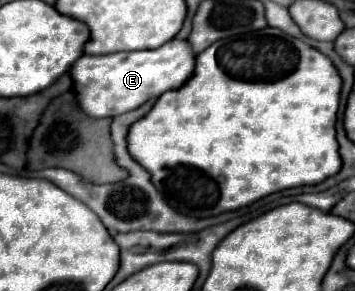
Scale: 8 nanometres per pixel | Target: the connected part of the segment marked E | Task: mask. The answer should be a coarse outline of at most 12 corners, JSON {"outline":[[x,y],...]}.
{"outline":[[181,39],[71,65],[83,113],[103,119],[181,87],[195,55]]}

